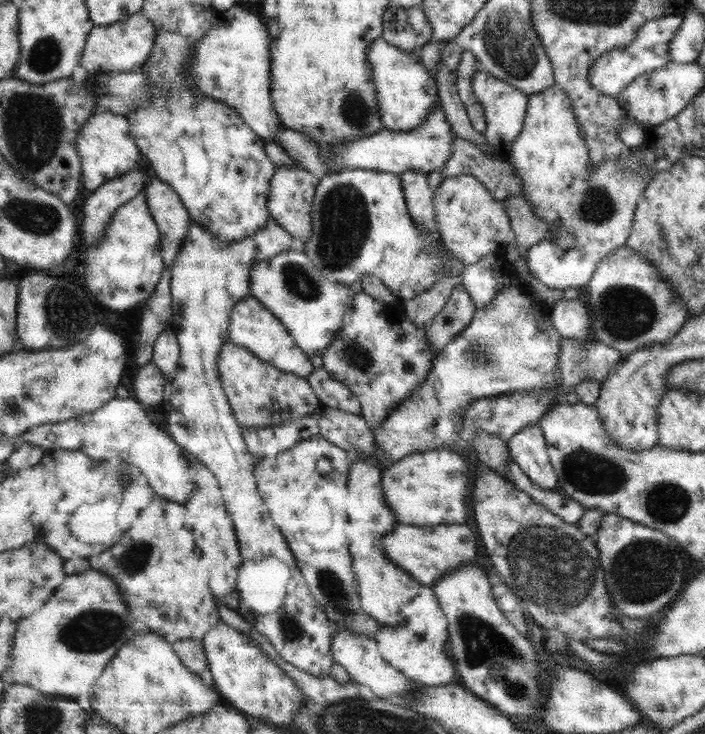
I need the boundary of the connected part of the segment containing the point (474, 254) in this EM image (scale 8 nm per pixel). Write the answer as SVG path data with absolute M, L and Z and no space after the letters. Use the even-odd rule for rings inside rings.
M468 175L444 178L443 182L433 191L432 202L440 237L446 245L446 249L450 249L450 253L464 265L477 263L483 256L503 248L504 244L515 238L503 202L496 200L476 178Z

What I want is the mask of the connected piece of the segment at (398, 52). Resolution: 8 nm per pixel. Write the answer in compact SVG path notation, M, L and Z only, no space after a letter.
M380 37L367 46L367 62L375 84L380 122L388 133L414 131L426 123L435 110L437 86L429 70L421 63L418 53L399 49Z

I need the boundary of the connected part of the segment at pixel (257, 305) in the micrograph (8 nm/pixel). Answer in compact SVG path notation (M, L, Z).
M248 296L239 300L232 309L229 324L229 340L238 346L248 349L254 356L260 360L274 365L280 370L291 372L296 376L307 379L307 376L313 371L313 364L308 360L307 354L295 343L291 333L258 299Z

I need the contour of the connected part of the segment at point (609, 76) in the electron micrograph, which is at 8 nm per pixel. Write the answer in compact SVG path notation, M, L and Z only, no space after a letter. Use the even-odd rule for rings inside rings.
M670 14L662 18L649 20L640 30L637 30L636 38L622 48L615 48L603 54L591 68L589 81L591 85L602 94L617 99L620 93L635 78L642 74L654 72L664 68L669 63L669 43L672 42L678 27L683 21L683 14Z

